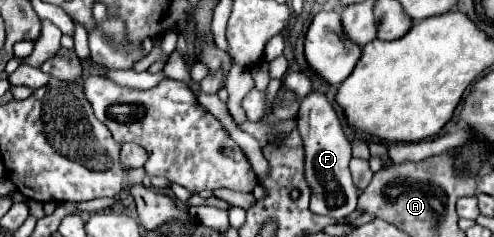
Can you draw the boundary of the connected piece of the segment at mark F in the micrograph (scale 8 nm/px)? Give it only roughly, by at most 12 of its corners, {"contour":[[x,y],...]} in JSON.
{"contour":[[320,92],[300,102],[310,210],[356,210],[352,150]]}

